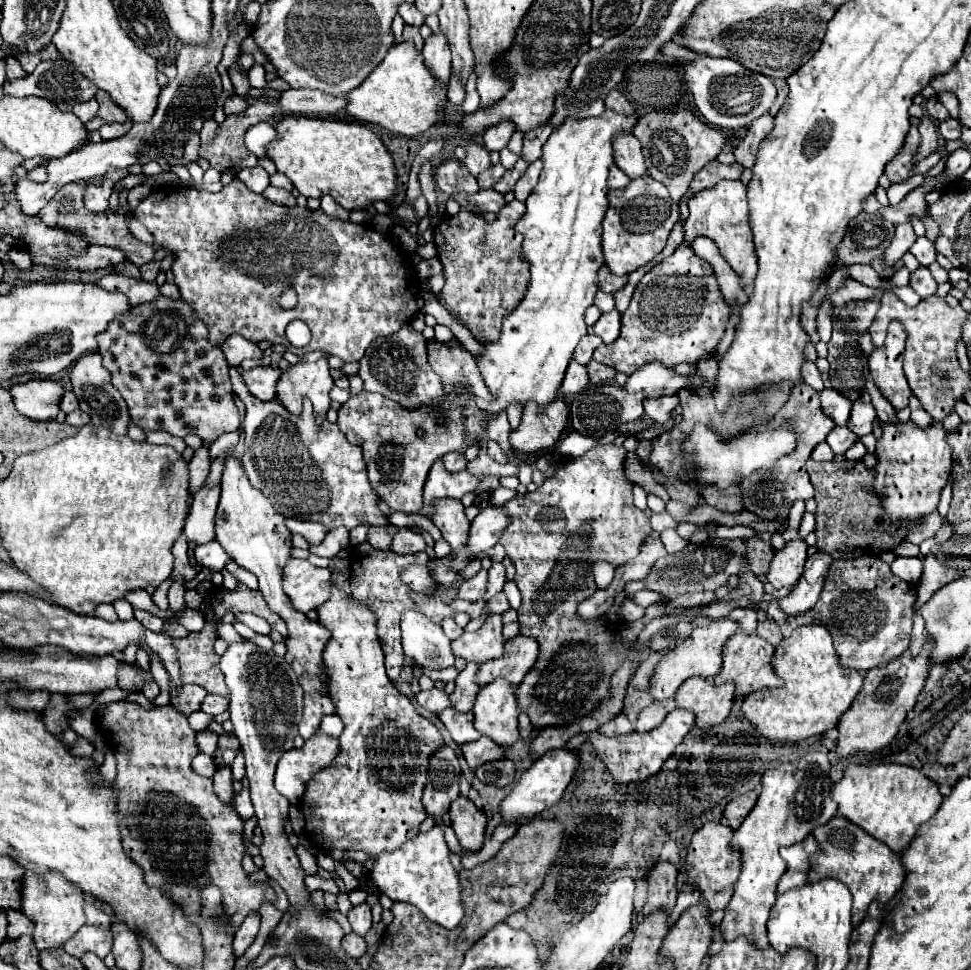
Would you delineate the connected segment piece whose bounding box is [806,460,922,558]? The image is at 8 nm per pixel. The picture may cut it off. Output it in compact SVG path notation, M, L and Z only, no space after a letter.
M814 460L806 462L806 470L810 474L810 482L816 490L816 536L818 550L830 554L832 558L838 552L852 552L848 558L856 558L862 554L884 554L894 550L900 542L906 540L908 528L922 524L922 518L916 520L896 520L890 522L880 494L874 490L874 470L864 462L850 460L832 460L816 464Z

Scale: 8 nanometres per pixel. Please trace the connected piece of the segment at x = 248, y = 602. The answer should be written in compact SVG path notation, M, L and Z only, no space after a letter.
M238 584L236 590L216 588L214 594L210 596L210 600L212 600L212 608L214 608L216 620L220 620L222 614L228 612L228 610L234 612L234 614L252 612L256 616L266 618L268 624L272 626L272 630L278 630L282 636L288 634L286 632L286 622L266 606L266 602L264 602L264 598L262 598L262 594L258 590L250 590L244 584Z

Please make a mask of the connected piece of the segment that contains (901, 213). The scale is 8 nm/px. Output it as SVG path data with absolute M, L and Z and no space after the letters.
M926 174L924 182L911 190L897 206L893 207L880 206L880 202L872 194L864 202L864 212L880 214L895 225L910 222L912 216L922 219L927 212L927 203L924 198L927 193L934 190L936 181L936 177L931 177Z

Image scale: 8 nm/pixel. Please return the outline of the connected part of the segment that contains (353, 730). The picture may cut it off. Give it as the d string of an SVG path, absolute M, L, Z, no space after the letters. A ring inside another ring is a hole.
M334 580L328 582L328 590L330 590L328 602L320 604L320 606L316 608L316 612L318 612L318 622L320 622L324 628L328 628L328 630L332 632L332 638L328 640L328 644L326 644L326 648L324 648L324 652L322 652L322 660L324 660L326 674L328 674L328 696L330 696L330 700L332 700L334 706L336 706L336 714L338 714L338 716L342 718L342 722L344 722L344 732L342 732L340 738L338 738L340 750L338 750L338 756L334 758L334 762L332 762L328 768L322 768L320 772L316 772L316 774L312 776L312 780L306 784L304 802L302 802L300 808L302 808L304 818L306 818L306 828L304 828L304 830L306 830L308 838L310 838L320 850L334 850L334 848L336 848L336 850L362 850L362 852L366 852L366 854L376 856L376 854L380 854L382 850L394 850L394 848L402 846L402 842L414 838L414 836L420 832L420 830L418 830L418 828L420 828L420 822L428 816L426 810L424 810L424 806L422 806L422 786L426 784L428 756L430 756L430 752L438 750L438 746L442 746L444 740L442 740L442 734L438 732L438 728L436 728L428 718L420 716L420 714L416 712L416 708L414 708L414 702L412 702L408 696L400 694L398 688L396 688L396 686L390 682L390 678L386 676L384 652L382 652L382 644L380 644L380 640L378 640L378 628L376 628L374 612L372 612L366 604L360 604L358 600L354 600L350 594L342 592L340 586L338 586Z

